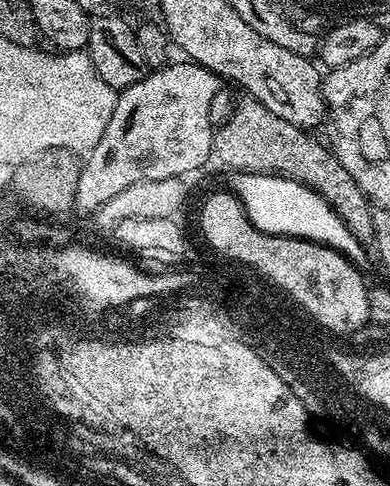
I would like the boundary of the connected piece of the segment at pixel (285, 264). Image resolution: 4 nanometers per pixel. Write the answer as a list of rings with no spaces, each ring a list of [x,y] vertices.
[[[220,188],[216,194],[208,196],[198,207],[203,214],[203,229],[207,238],[227,254],[235,254],[243,262],[251,262],[265,276],[275,278],[287,286],[295,299],[303,302],[303,307],[318,312],[328,325],[336,328],[358,326],[361,330],[368,325],[369,300],[368,284],[363,283],[361,275],[355,271],[354,261],[348,261],[338,251],[319,242],[310,242],[303,238],[284,237],[281,234],[267,234],[255,227],[245,208],[235,193]]]

